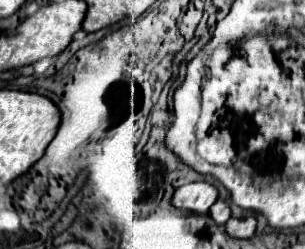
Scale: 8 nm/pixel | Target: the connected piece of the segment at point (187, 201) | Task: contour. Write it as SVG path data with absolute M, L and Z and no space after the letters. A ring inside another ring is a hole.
M192 182L180 186L174 194L180 194L180 206L196 214L208 214L210 206L218 200L218 190L208 182Z

